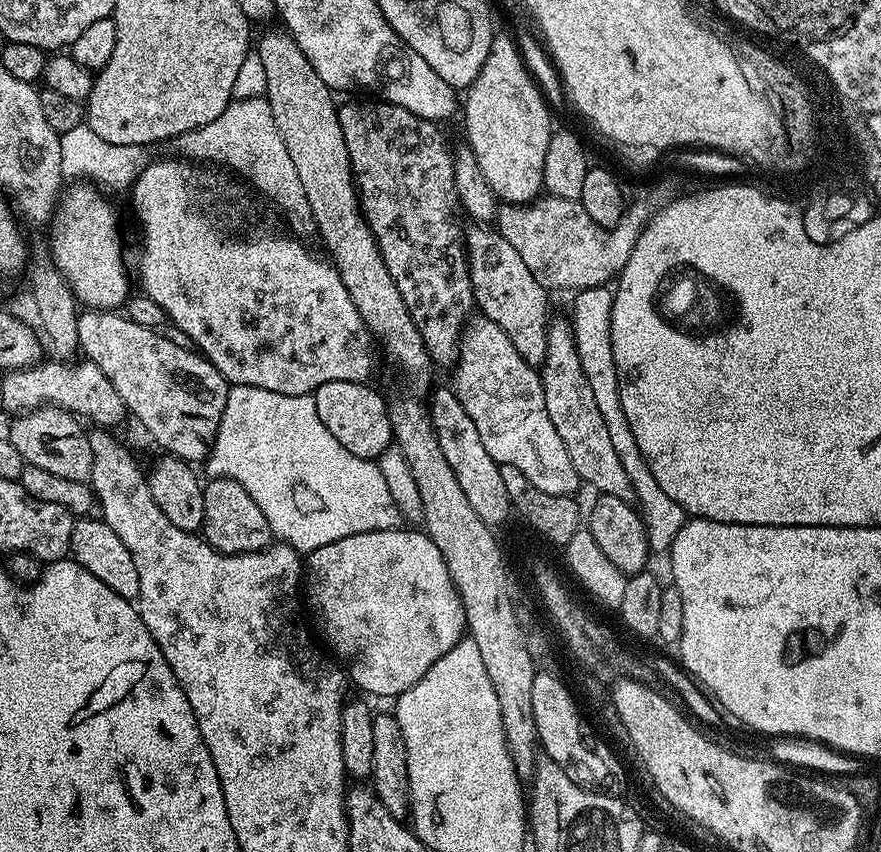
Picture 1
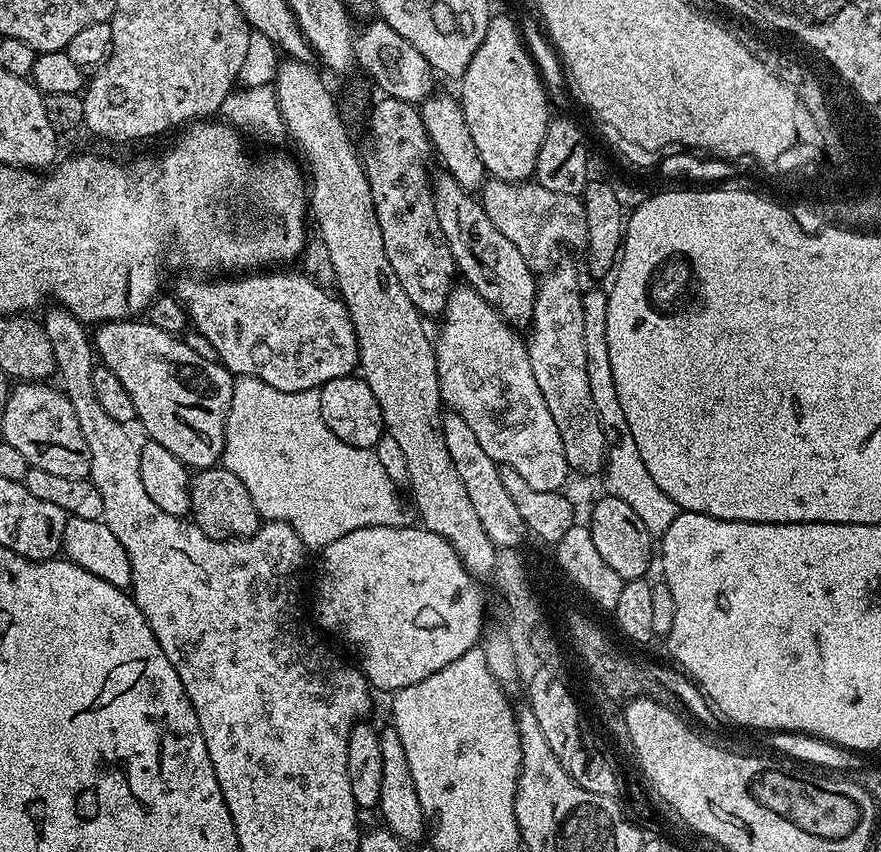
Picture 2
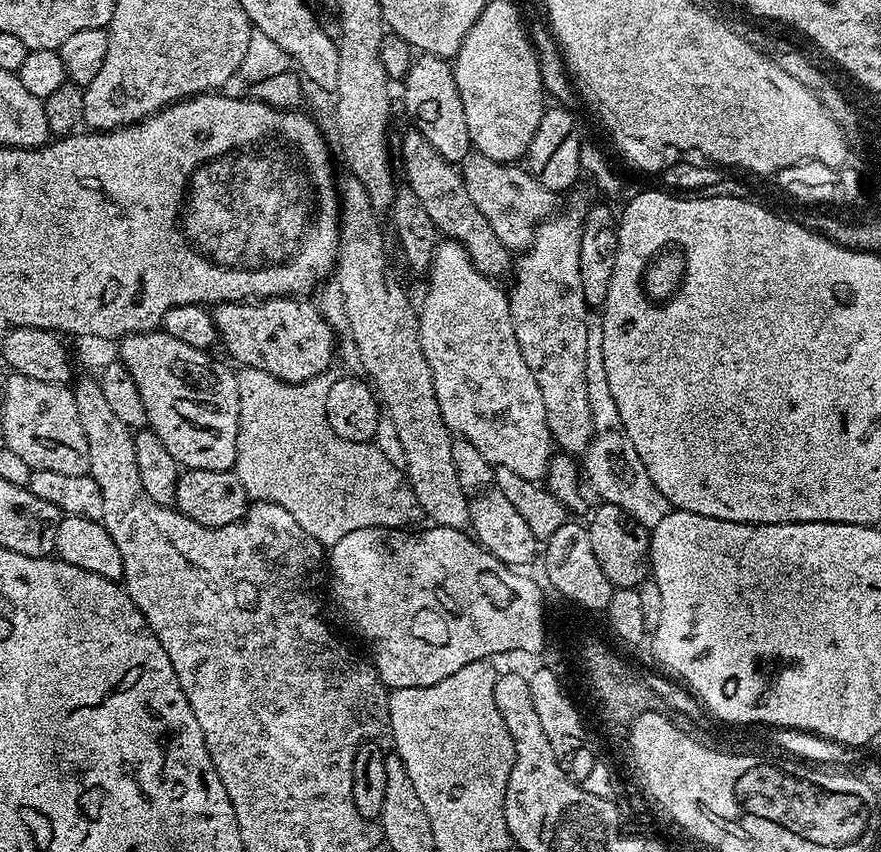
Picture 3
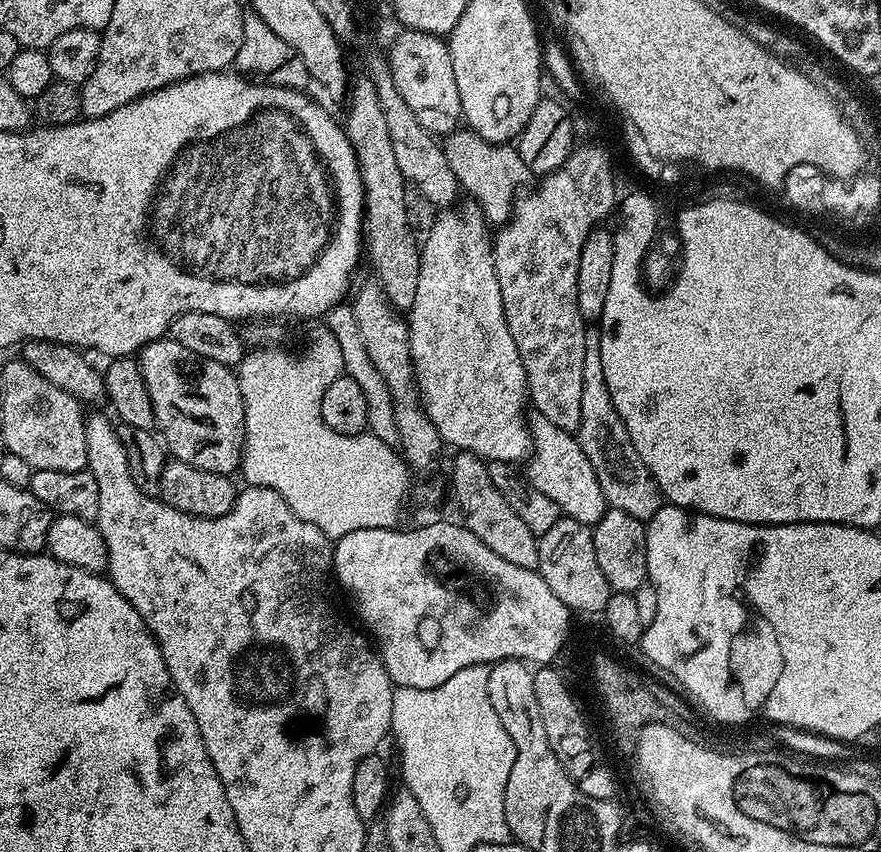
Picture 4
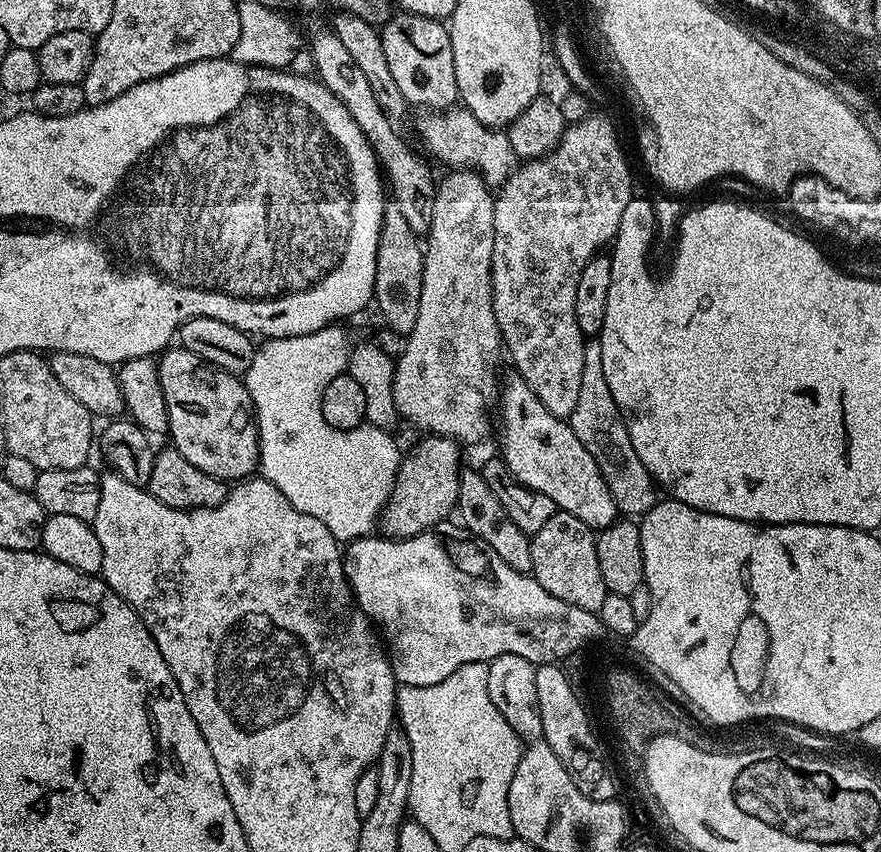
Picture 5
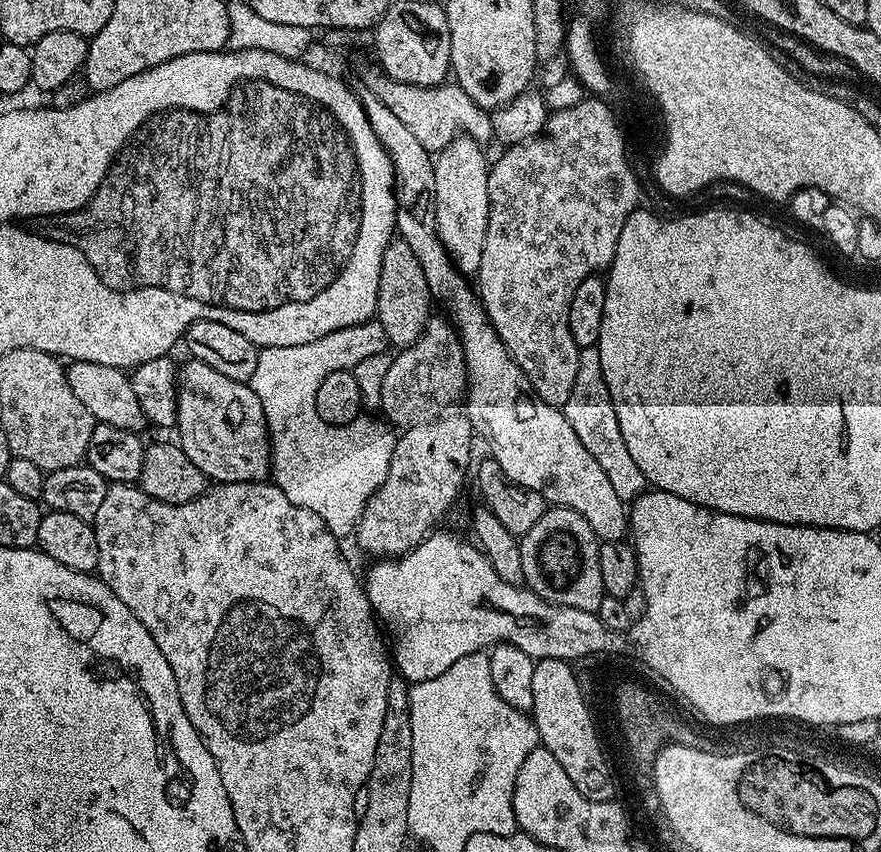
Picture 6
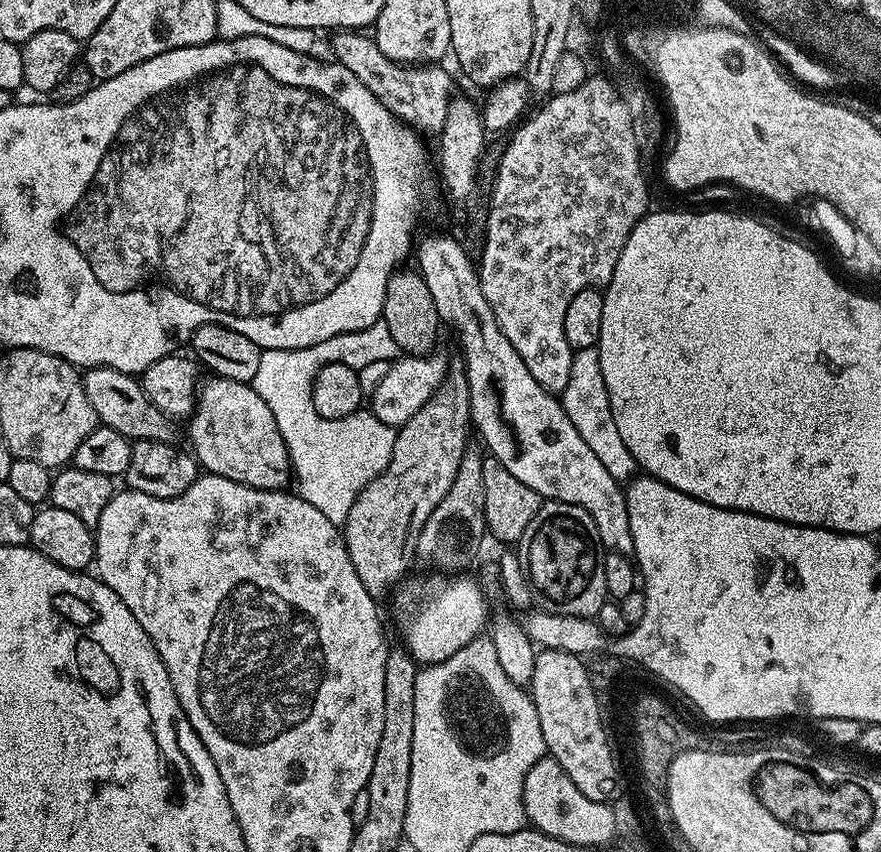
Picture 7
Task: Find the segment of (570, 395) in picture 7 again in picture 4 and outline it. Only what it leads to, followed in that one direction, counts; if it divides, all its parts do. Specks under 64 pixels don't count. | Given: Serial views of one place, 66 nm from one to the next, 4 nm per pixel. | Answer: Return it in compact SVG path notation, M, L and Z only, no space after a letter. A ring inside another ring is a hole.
M596 330L586 331L586 358L582 362L582 418L578 439L586 458L590 458L590 466L594 466L594 474L598 474L598 486L602 486L602 494L609 508L626 510L626 514L645 522L654 514L658 514L658 510L662 507L660 487L654 482L650 470L646 470L646 462L638 458L638 450L634 450L634 442L630 442L630 434L626 434L626 426L622 418L618 418L618 410L614 410L614 402L610 402L606 374L602 374L600 334Z

